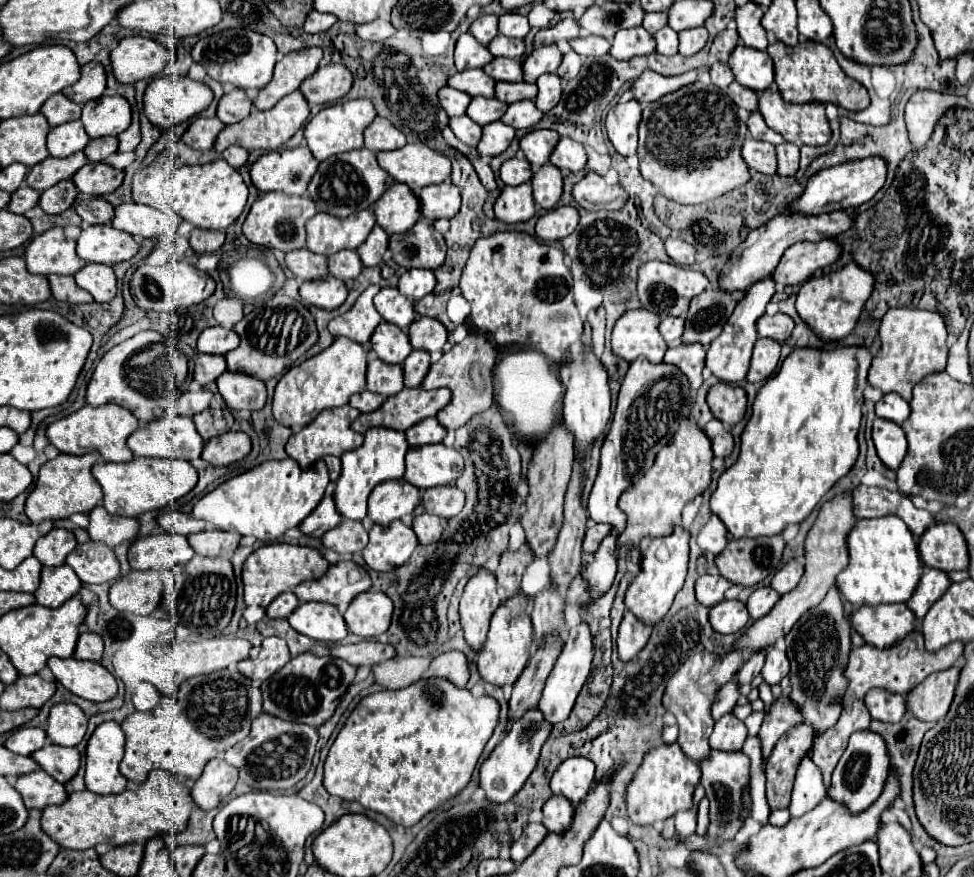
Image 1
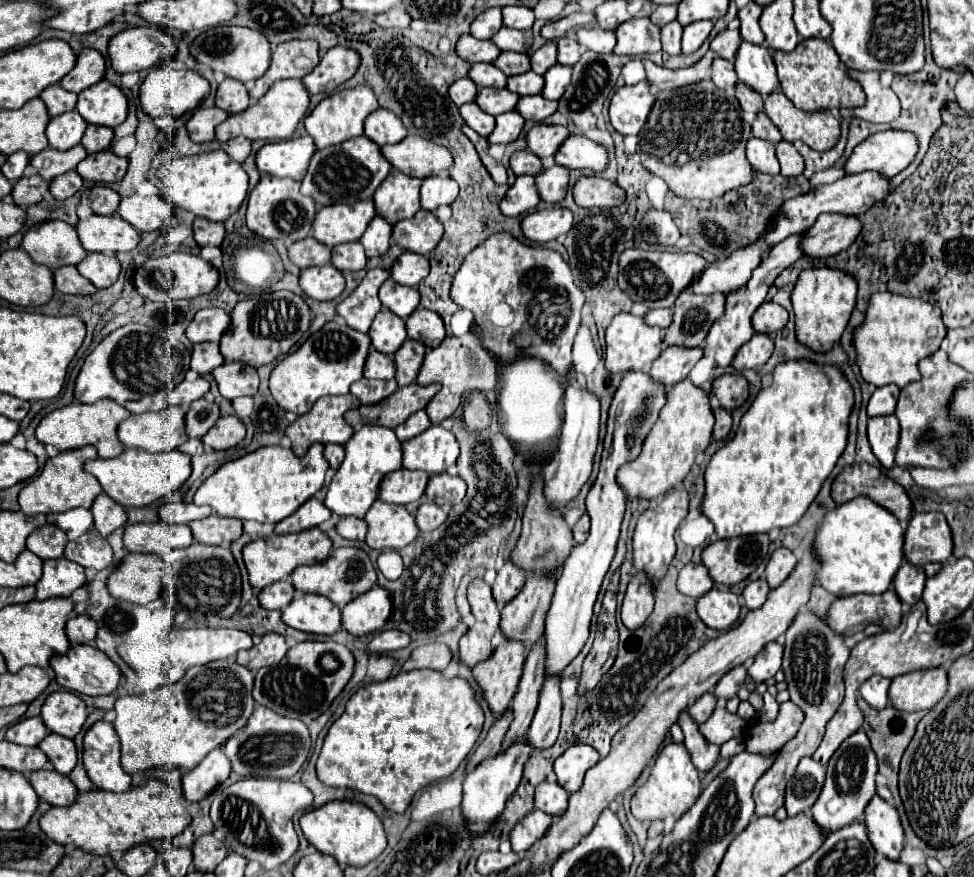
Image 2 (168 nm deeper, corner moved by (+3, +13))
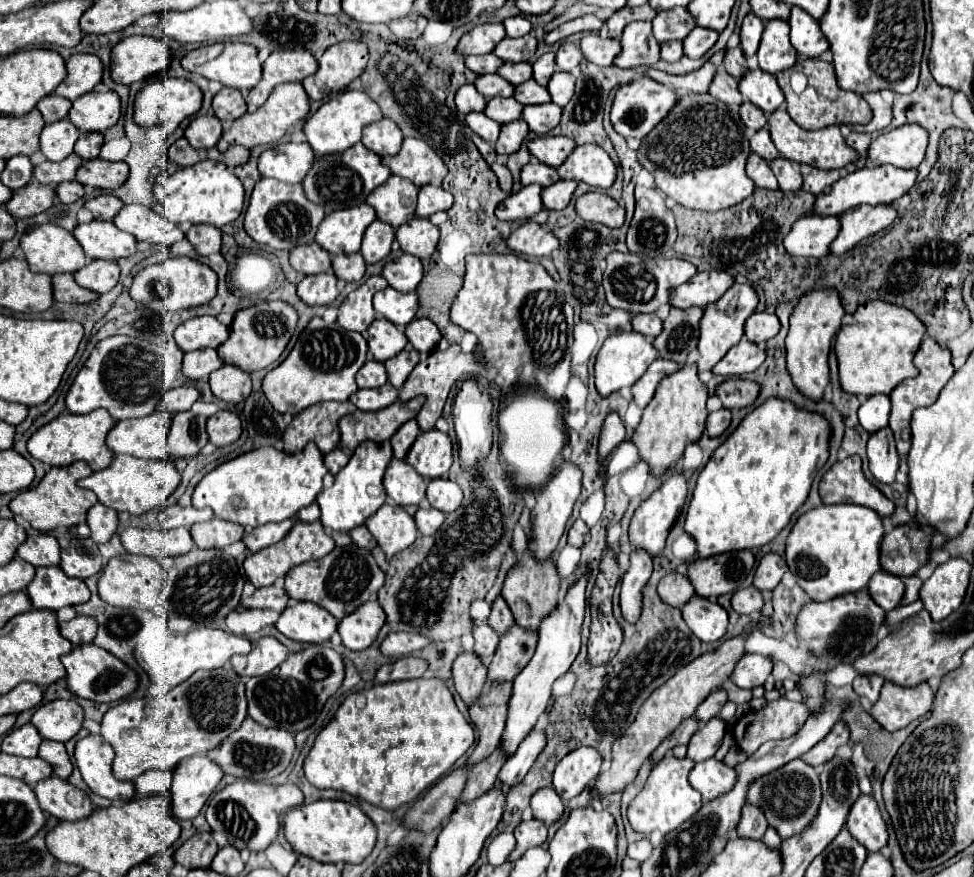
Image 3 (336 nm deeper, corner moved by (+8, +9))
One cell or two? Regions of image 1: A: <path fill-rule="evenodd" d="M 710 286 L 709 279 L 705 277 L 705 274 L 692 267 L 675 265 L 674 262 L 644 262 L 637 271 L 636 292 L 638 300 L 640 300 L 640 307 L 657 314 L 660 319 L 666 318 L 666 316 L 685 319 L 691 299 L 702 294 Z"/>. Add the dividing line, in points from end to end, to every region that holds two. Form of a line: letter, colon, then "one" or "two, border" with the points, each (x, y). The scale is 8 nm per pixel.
A: one

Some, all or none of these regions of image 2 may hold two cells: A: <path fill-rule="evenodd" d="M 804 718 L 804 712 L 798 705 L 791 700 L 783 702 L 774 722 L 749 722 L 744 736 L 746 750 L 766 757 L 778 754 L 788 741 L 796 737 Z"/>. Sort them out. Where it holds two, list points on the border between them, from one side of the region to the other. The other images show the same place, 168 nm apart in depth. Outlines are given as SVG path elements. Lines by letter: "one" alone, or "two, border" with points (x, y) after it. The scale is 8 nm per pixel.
A: one

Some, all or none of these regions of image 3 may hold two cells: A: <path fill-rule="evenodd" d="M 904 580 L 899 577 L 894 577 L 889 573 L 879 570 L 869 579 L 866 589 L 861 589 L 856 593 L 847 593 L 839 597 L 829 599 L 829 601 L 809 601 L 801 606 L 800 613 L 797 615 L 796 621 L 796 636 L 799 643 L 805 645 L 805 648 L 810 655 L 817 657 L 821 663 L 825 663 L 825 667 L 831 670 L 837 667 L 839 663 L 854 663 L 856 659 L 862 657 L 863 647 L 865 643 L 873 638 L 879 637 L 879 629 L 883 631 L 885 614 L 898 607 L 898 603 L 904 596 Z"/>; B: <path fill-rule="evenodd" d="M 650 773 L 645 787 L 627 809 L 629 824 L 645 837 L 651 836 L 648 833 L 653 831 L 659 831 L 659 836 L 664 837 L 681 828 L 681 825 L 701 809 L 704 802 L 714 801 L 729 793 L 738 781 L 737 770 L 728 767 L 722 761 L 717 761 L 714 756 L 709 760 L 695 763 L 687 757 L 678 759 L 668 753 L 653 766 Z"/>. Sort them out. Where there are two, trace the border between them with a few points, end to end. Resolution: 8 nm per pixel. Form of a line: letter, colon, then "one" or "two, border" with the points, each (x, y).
A: two, border (866, 589), (870, 598), (885, 612)
B: two, border (696, 763), (688, 774), (687, 780), (704, 801)

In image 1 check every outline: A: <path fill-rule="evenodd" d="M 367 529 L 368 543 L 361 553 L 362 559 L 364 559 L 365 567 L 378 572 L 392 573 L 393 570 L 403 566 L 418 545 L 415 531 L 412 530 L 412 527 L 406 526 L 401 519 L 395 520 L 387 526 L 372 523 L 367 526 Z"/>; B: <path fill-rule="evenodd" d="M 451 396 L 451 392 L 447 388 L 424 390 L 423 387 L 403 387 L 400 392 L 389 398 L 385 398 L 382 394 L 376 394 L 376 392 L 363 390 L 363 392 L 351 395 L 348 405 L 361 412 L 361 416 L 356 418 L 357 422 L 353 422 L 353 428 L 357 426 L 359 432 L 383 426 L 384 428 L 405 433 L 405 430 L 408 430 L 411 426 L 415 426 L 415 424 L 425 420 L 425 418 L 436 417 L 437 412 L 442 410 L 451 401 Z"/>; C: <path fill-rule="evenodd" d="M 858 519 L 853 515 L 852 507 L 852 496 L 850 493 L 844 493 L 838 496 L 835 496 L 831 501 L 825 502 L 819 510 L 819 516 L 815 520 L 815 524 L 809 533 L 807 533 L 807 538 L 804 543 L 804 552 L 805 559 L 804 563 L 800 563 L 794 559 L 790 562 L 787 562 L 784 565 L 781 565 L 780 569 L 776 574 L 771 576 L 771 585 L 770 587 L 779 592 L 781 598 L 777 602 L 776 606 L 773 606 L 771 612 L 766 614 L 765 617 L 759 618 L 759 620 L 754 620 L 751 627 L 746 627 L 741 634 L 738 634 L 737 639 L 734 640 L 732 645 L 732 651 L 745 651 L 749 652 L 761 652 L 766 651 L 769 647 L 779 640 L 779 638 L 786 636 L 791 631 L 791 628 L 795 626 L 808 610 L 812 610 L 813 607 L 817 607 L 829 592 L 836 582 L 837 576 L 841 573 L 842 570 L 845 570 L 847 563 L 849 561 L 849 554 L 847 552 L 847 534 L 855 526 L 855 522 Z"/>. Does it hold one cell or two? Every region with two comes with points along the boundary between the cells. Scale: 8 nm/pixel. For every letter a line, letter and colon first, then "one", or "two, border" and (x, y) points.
A: one
B: two, border (386, 398), (376, 410), (361, 413)
C: two, border (803, 563), (803, 573), (796, 586), (781, 595)

